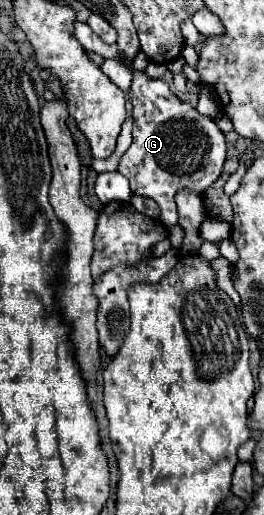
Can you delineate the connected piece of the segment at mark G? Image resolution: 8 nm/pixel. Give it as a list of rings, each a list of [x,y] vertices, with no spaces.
[[[75,23],[75,37],[85,51],[99,53],[103,59],[115,59],[131,69],[133,81],[129,93],[133,117],[133,143],[121,155],[117,171],[129,179],[133,195],[149,197],[161,207],[161,221],[165,225],[177,225],[175,193],[181,189],[189,189],[193,193],[203,195],[209,185],[213,185],[213,181],[217,181],[217,177],[221,175],[227,153],[223,133],[219,131],[213,119],[203,119],[195,107],[191,107],[187,101],[181,101],[165,81],[151,79],[145,71],[133,69],[133,65],[121,57],[117,43],[103,43],[89,29],[87,23]]]

